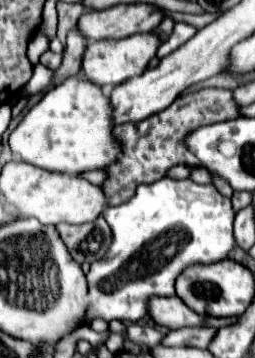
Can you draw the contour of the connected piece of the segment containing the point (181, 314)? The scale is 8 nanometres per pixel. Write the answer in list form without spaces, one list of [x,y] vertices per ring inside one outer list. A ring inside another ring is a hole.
[[[171,296],[171,298],[151,298],[149,300],[149,316],[155,320],[155,324],[165,326],[169,330],[177,330],[183,326],[213,326],[213,328],[223,328],[229,324],[235,324],[237,318],[213,318],[213,316],[201,316],[193,310],[189,310],[189,306],[185,306],[185,302],[181,302],[181,298]]]

